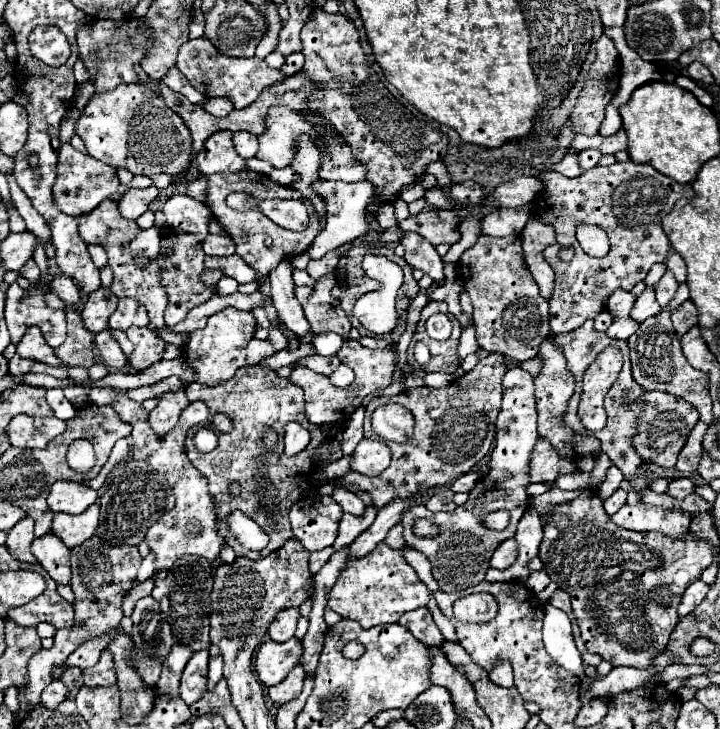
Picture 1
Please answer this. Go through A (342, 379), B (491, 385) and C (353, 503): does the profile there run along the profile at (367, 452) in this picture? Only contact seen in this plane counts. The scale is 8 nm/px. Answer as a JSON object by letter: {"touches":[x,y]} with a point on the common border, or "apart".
{"A":"apart","B":{"touches":[382,471]},"C":"apart"}

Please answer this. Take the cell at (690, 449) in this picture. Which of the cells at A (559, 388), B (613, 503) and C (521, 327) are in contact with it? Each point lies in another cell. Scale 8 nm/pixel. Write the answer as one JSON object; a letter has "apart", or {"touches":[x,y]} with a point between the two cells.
{"A":"apart","B":"apart","C":"apart"}

